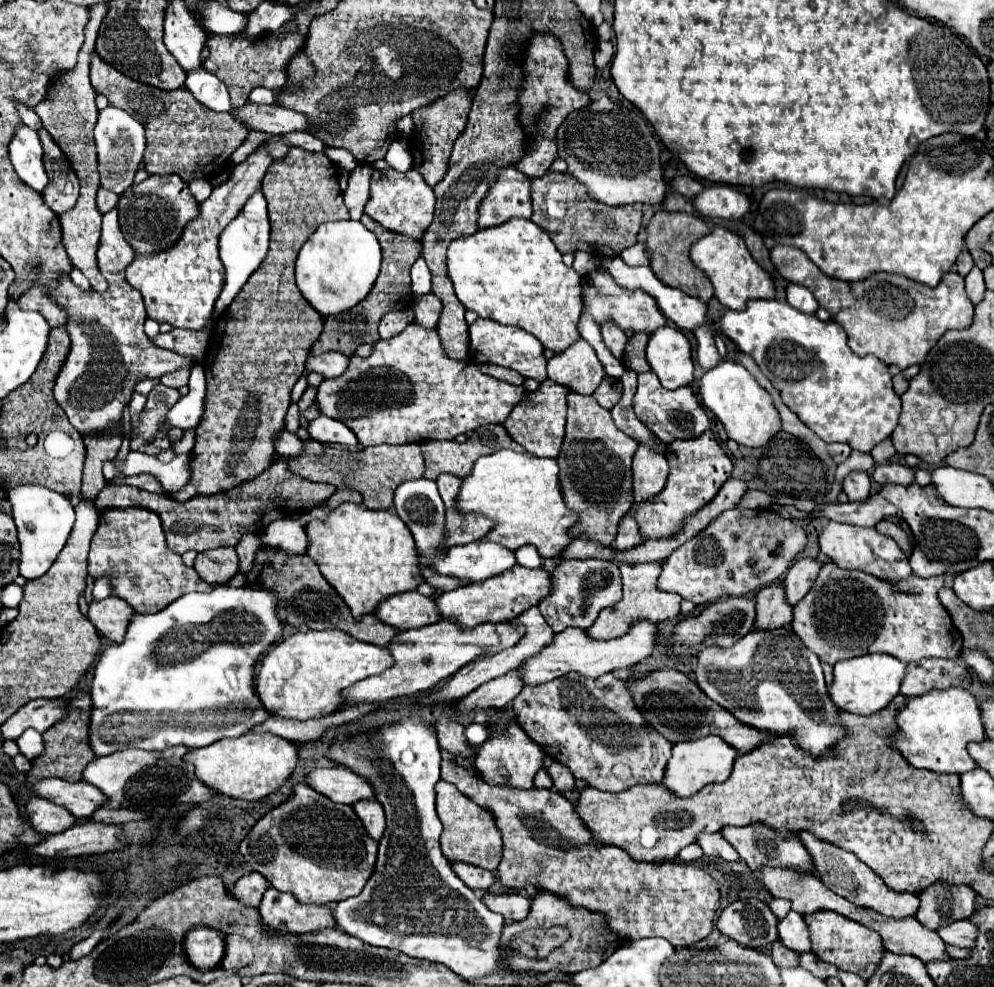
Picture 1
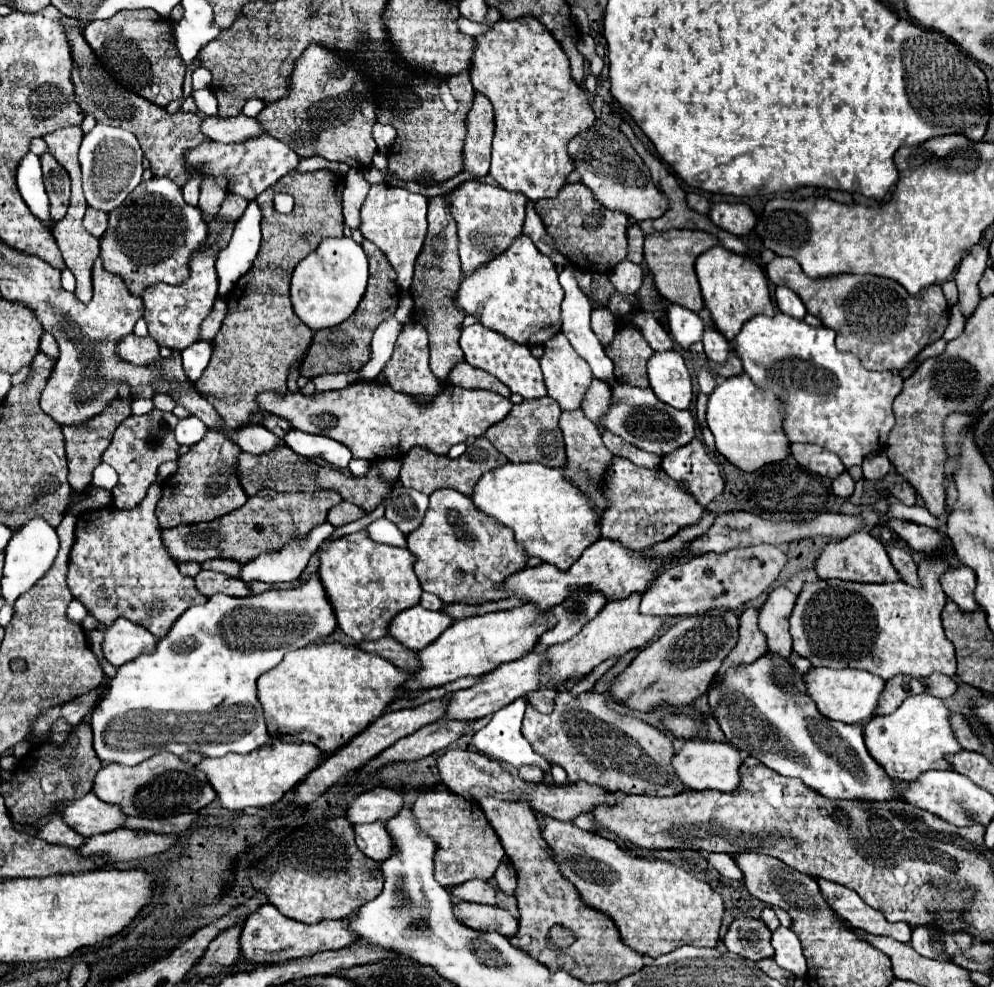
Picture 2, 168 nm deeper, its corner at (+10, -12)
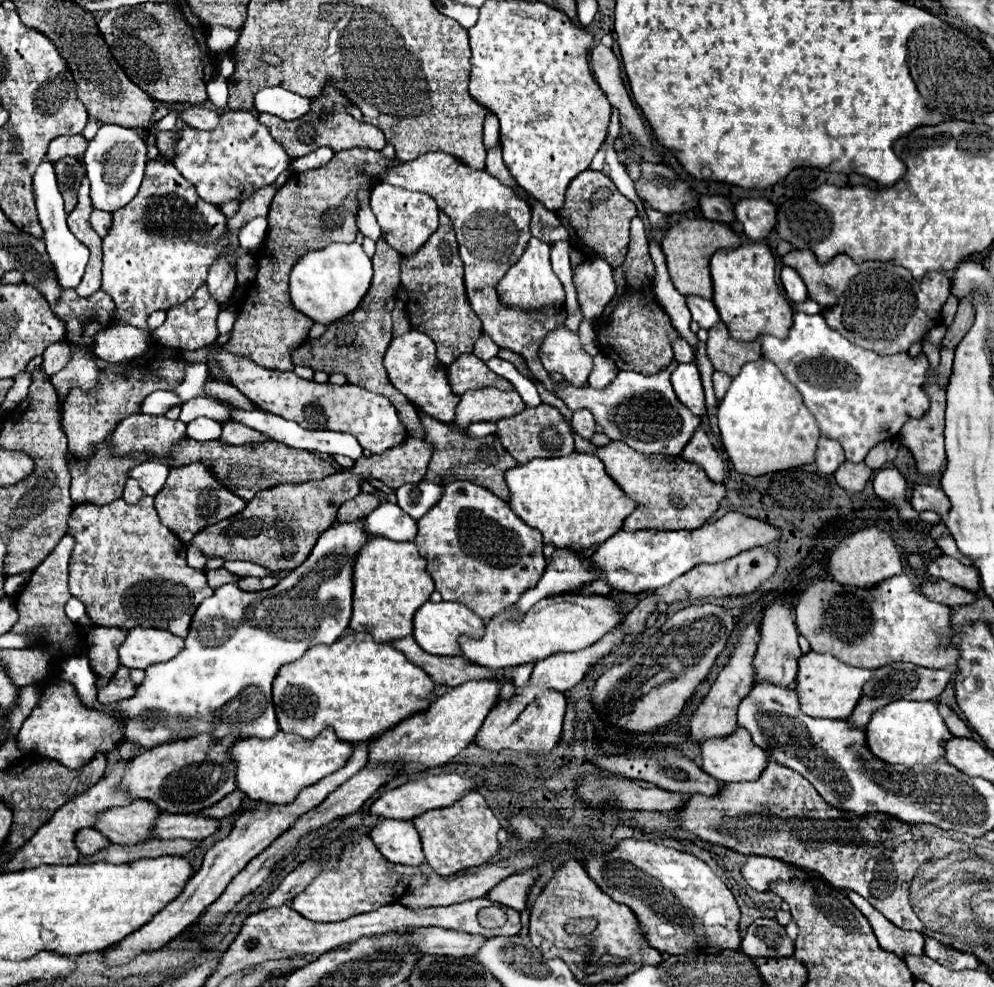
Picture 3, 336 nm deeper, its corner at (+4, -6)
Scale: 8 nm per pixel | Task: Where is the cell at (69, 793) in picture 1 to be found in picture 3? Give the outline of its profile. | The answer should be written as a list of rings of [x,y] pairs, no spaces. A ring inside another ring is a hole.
[[[136,799],[124,807],[110,807],[102,811],[100,817],[96,815],[94,829],[100,831],[110,843],[140,843],[148,839],[148,829],[158,815],[160,811],[156,811],[152,803]]]

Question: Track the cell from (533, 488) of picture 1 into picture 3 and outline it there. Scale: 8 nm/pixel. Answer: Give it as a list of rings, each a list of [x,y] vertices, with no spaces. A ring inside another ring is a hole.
[[[572,453],[560,459],[532,459],[508,469],[504,479],[510,491],[510,509],[526,525],[542,533],[544,545],[556,549],[584,551],[600,545],[600,541],[606,541],[612,533],[620,531],[622,521],[636,507],[608,477],[596,455]]]

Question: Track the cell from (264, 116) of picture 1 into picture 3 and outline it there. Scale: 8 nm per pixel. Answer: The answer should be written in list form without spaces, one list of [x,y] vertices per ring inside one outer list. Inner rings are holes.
[[[190,107],[182,111],[182,119],[186,125],[194,129],[204,129],[204,131],[216,129],[220,125],[220,113],[210,107]]]

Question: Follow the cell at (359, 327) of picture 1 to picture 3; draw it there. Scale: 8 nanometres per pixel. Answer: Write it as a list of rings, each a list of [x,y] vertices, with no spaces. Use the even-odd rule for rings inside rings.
[[[380,237],[376,241],[376,253],[372,257],[374,263],[374,277],[372,285],[358,305],[352,315],[338,319],[336,323],[330,323],[326,333],[320,339],[314,341],[304,341],[302,347],[298,347],[292,353],[294,365],[304,365],[312,367],[314,371],[324,371],[324,373],[344,373],[348,383],[356,383],[368,391],[376,391],[392,401],[392,405],[398,409],[400,419],[408,433],[412,437],[422,437],[422,425],[416,407],[400,393],[394,389],[390,383],[386,369],[384,369],[384,355],[386,349],[392,341],[390,337],[390,327],[392,327],[392,309],[396,303],[396,291],[400,287],[400,265],[402,265],[402,255],[396,253],[392,247],[386,245],[386,241]]]

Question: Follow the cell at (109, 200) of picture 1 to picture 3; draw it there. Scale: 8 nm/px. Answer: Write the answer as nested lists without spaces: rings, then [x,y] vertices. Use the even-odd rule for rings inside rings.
[[[94,209],[94,211],[92,211],[92,215],[90,215],[90,225],[92,225],[92,229],[94,229],[100,237],[104,237],[104,235],[108,233],[110,223],[112,223],[112,213],[106,213],[106,211],[100,211],[100,209]]]

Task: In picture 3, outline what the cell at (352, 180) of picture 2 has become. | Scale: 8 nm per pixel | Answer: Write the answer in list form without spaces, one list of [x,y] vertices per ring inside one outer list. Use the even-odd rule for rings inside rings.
[[[360,189],[358,193],[358,209],[356,209],[356,225],[358,225],[358,231],[370,239],[378,239],[380,237],[380,227],[378,227],[378,221],[370,209],[370,191],[366,189]]]

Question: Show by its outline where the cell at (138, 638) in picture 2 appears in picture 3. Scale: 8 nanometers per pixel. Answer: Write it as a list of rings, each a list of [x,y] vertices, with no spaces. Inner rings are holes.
[[[132,627],[118,649],[120,663],[124,667],[146,669],[156,661],[172,659],[180,651],[180,645],[184,645],[184,639],[164,629]]]

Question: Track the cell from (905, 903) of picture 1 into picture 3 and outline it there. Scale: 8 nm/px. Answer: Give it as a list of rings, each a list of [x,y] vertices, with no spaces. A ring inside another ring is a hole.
[[[848,891],[846,895],[856,905],[856,909],[868,919],[868,923],[872,925],[872,929],[876,933],[876,939],[878,939],[882,949],[892,951],[898,957],[904,957],[906,953],[914,953],[914,955],[922,955],[924,953],[924,935],[922,933],[898,929],[896,925],[892,925],[878,909],[874,909],[856,891]]]

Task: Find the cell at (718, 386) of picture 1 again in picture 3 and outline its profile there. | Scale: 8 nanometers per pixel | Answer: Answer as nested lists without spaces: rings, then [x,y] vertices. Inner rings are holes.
[[[762,357],[758,361],[746,363],[740,375],[732,379],[732,385],[728,387],[724,399],[718,405],[718,425],[720,425],[724,449],[734,469],[744,475],[766,475],[812,463],[816,441],[820,437],[820,431],[816,429],[816,421],[802,403],[798,389],[790,385],[790,381],[780,373],[780,369],[776,369],[776,365],[772,365],[772,361],[764,361]]]

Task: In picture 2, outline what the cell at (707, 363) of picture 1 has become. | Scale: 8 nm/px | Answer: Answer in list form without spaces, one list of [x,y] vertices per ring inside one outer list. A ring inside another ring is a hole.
[[[702,369],[698,373],[698,383],[700,383],[700,391],[710,395],[714,391],[714,387],[716,387],[716,377],[708,369]]]

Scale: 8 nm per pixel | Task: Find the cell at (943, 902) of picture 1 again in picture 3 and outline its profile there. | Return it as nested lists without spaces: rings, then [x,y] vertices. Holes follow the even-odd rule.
[[[926,937],[924,953],[942,965],[948,965],[950,969],[978,969],[978,959],[972,953],[958,951],[954,947],[946,947],[932,937]]]

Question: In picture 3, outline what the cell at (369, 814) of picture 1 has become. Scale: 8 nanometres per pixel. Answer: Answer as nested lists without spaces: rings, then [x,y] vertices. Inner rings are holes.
[[[380,819],[370,829],[368,835],[388,861],[404,863],[404,865],[424,863],[420,835],[412,825],[412,821]]]

